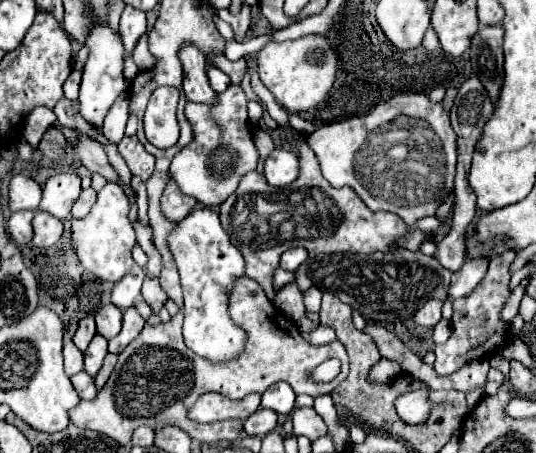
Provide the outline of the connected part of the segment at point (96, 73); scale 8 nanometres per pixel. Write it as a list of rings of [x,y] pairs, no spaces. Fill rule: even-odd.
[[[109,25],[93,27],[85,45],[91,49],[89,59],[83,69],[81,89],[79,89],[79,115],[97,131],[101,133],[101,125],[105,115],[109,113],[113,101],[125,91],[125,77],[123,77],[123,43],[119,33],[115,33]]]

